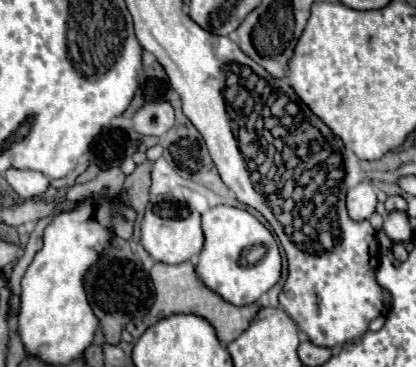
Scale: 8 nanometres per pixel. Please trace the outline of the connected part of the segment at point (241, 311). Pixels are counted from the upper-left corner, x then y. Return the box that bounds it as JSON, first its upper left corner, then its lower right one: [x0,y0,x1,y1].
[125,262,259,346]

